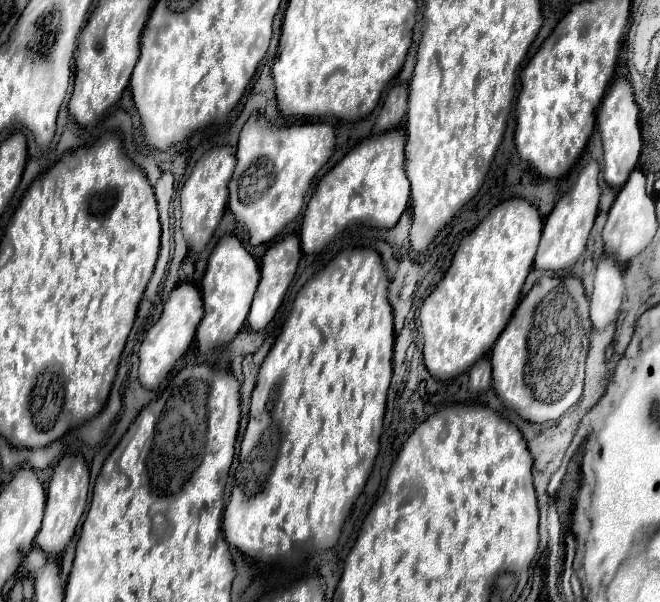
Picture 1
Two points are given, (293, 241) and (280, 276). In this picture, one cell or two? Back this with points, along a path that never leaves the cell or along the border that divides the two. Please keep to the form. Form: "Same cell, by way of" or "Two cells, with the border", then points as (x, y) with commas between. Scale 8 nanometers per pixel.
Same cell, by way of (286, 259)

